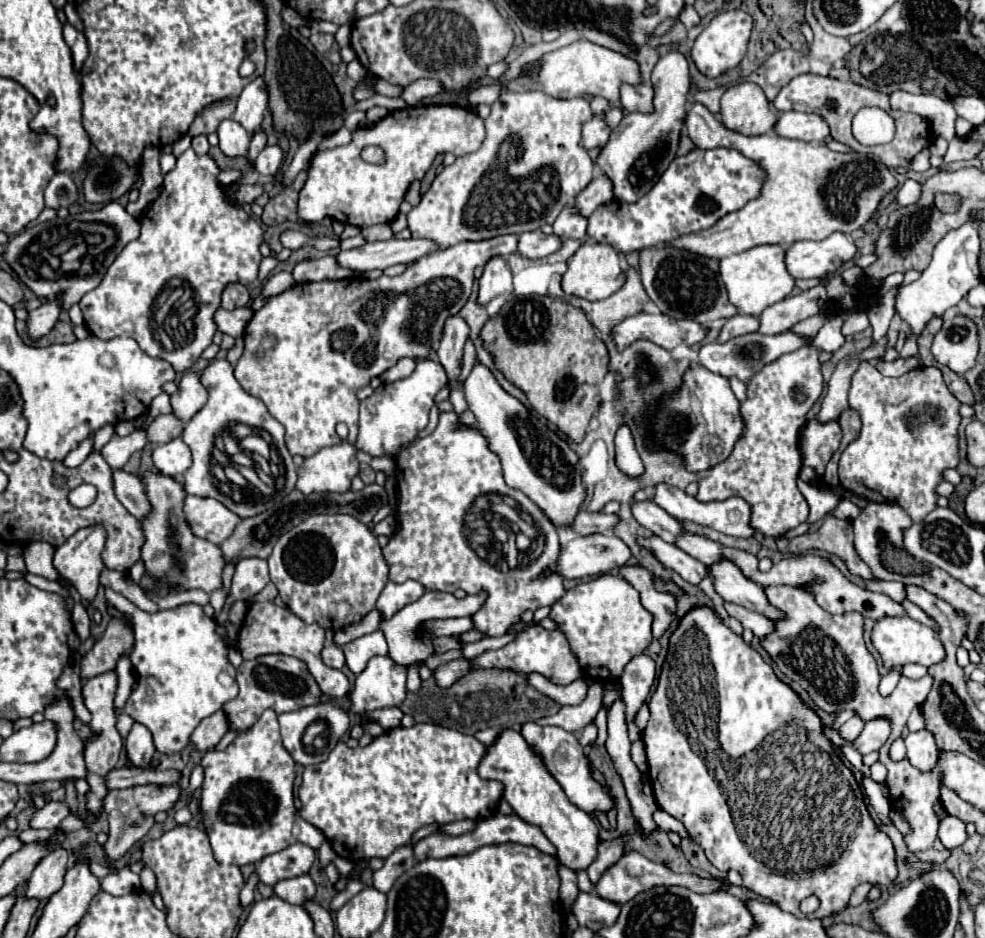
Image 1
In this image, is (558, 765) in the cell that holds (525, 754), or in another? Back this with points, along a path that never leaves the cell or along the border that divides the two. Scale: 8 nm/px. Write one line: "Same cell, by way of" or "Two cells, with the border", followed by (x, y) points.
Two cells, with the border (519, 728), (525, 741), (541, 756), (543, 763), (549, 769), (549, 773), (557, 779), (567, 797), (577, 807), (592, 815)

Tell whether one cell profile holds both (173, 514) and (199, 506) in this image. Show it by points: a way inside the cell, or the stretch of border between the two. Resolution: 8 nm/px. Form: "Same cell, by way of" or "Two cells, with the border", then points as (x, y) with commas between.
Two cells, with the border (188, 494), (185, 499), (184, 510), (194, 534), (201, 539), (207, 539), (207, 541), (220, 546)

